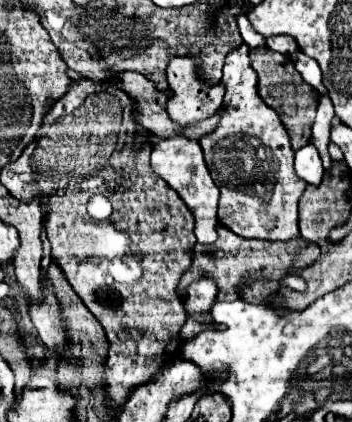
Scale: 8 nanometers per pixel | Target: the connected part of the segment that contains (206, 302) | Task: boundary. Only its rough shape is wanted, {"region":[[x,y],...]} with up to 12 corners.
{"region":[[210,278],[190,284],[186,314],[214,322],[216,288]]}

